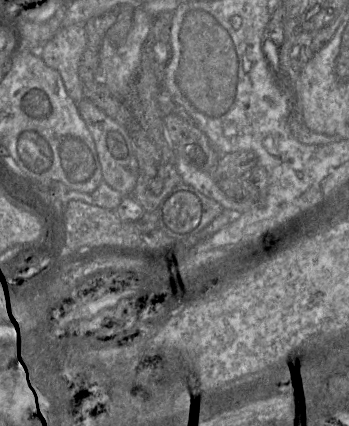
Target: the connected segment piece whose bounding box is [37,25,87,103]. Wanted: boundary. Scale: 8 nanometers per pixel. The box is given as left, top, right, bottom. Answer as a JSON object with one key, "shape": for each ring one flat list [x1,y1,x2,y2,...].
{"shape":[[71,25,62,27,37,51,45,64,60,74,68,95,75,103,80,103,84,99,78,67,86,48,87,37,84,26]]}

